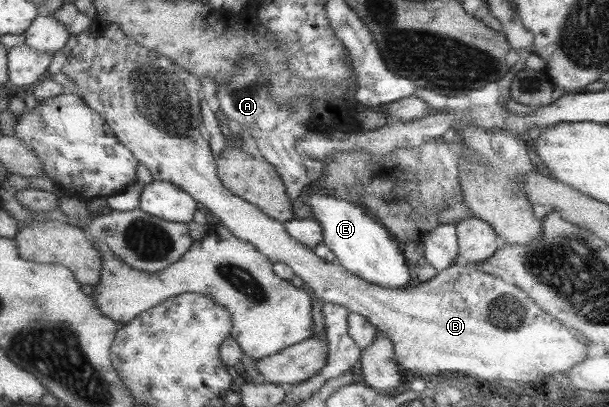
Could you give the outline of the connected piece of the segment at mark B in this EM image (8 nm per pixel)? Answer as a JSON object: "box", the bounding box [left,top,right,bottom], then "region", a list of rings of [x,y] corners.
{"box":[62,17,590,389],"region":[[[95,17],[90,30],[72,36],[63,51],[68,57],[68,65],[62,73],[75,83],[78,87],[77,94],[88,106],[105,117],[116,137],[146,166],[153,182],[172,182],[187,190],[202,209],[212,211],[219,223],[227,226],[236,237],[255,245],[273,264],[282,262],[289,265],[314,297],[326,304],[347,307],[350,312],[366,317],[378,331],[384,332],[395,343],[398,364],[412,371],[415,376],[472,375],[479,381],[499,379],[520,389],[528,389],[547,375],[569,372],[590,357],[589,345],[580,343],[568,326],[544,312],[532,297],[506,276],[494,277],[494,274],[484,273],[478,267],[460,267],[454,264],[427,282],[413,283],[404,288],[389,288],[358,277],[338,262],[327,262],[308,246],[296,241],[288,233],[286,224],[270,217],[252,202],[238,197],[221,181],[217,171],[218,156],[202,134],[202,82],[198,81],[198,77],[188,73],[188,69],[182,65],[177,65],[172,57],[165,57],[156,49],[148,49],[126,37],[120,24]]]}

